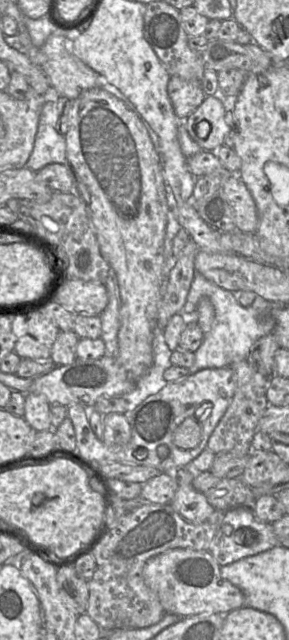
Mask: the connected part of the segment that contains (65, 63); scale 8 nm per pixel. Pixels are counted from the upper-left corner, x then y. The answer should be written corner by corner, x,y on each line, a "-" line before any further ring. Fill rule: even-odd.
52,34
39,48
37,65
59,96
74,100
98,86
99,74
72,53
72,40

